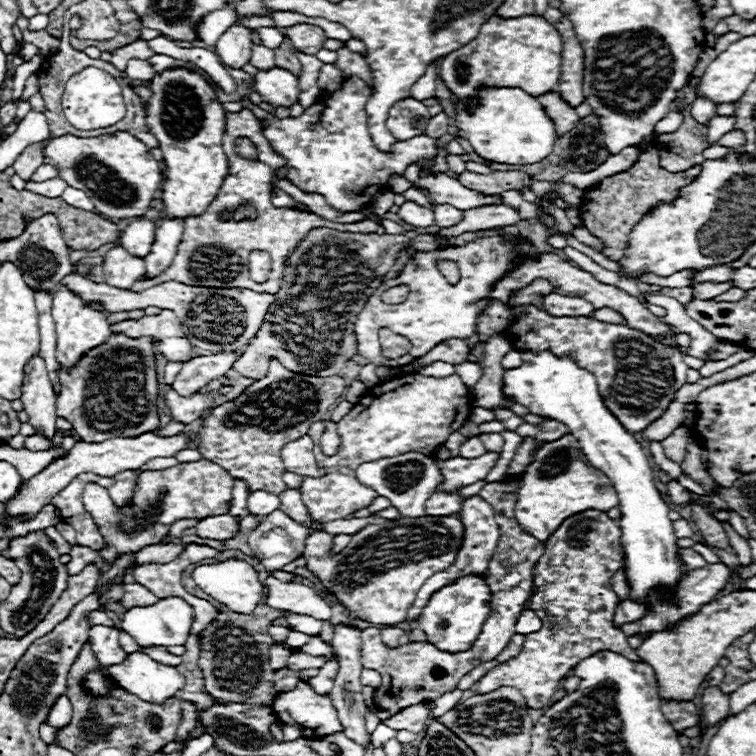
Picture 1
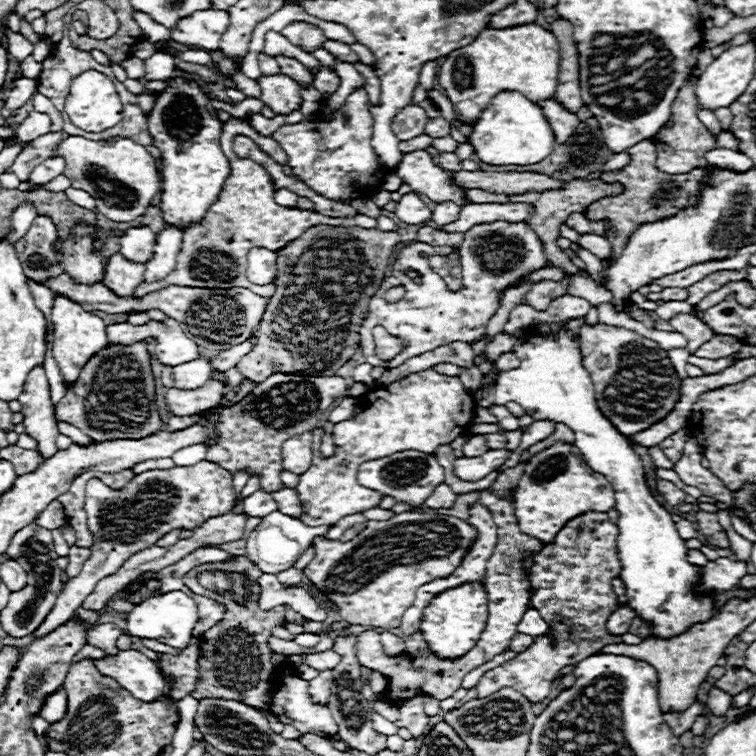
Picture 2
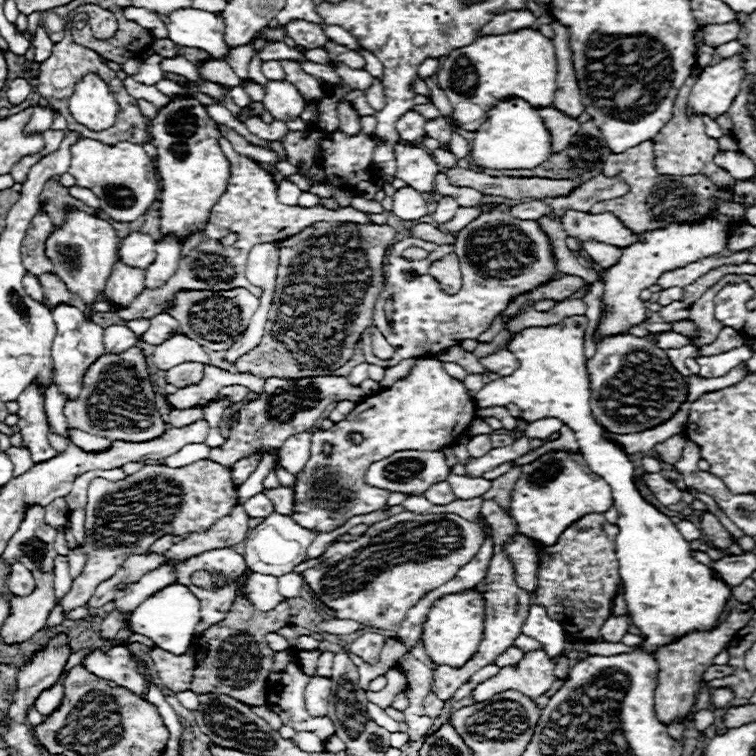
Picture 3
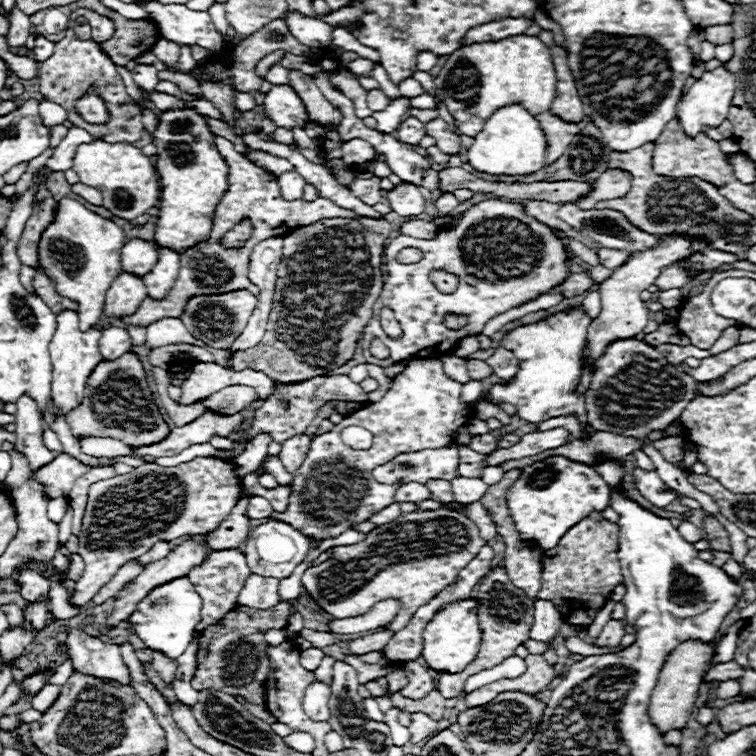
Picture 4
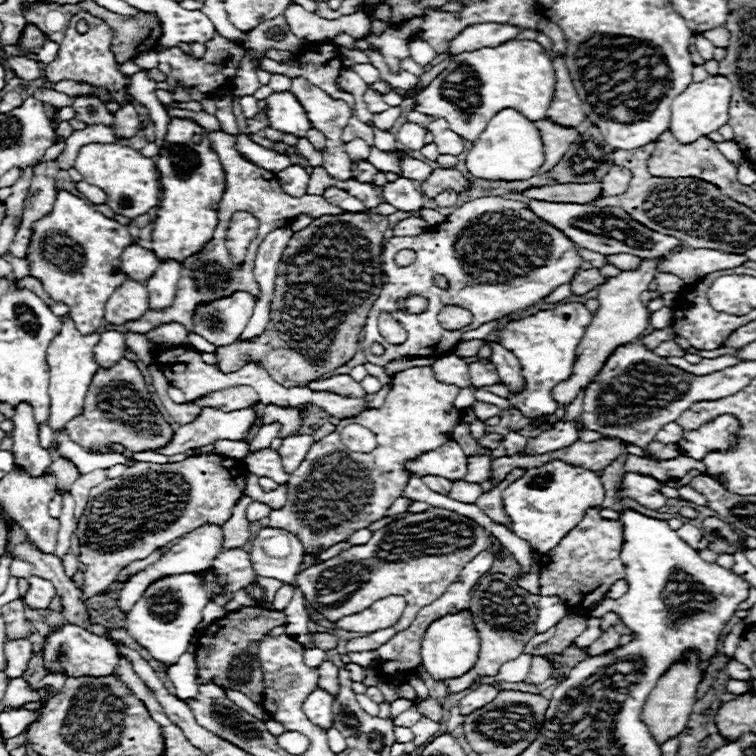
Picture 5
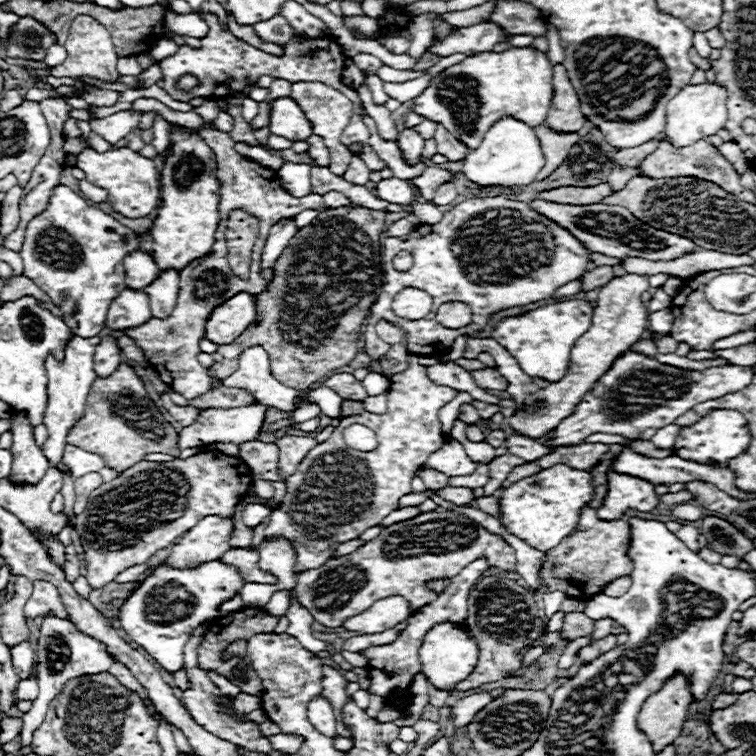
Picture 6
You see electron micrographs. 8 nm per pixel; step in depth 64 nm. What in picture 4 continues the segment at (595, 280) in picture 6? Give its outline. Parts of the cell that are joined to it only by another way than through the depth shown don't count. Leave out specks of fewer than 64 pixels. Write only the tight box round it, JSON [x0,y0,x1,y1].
[550,274,596,296]

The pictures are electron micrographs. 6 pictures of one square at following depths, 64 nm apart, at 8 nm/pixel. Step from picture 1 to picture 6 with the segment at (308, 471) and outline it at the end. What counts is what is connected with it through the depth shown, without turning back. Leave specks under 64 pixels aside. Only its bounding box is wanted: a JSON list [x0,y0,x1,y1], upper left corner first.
[278,436,318,478]

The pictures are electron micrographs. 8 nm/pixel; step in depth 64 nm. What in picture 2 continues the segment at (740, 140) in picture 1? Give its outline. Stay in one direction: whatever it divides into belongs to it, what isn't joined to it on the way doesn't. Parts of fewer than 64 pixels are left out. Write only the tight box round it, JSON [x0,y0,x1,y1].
[716,132,738,150]

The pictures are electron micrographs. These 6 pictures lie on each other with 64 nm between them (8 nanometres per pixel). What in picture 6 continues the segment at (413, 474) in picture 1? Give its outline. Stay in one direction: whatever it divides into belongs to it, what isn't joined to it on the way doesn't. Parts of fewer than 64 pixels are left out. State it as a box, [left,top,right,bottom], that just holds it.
[424,438,476,476]

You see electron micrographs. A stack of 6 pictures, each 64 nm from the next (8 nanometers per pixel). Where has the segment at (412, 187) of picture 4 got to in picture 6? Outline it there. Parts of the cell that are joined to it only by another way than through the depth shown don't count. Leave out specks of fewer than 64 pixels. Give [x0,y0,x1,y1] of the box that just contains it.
[374,178,414,204]

